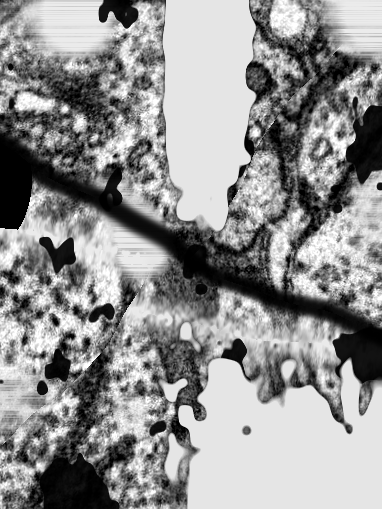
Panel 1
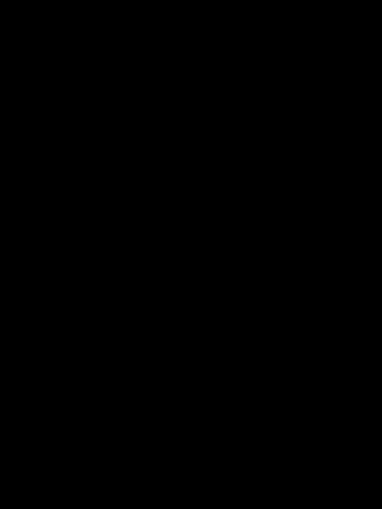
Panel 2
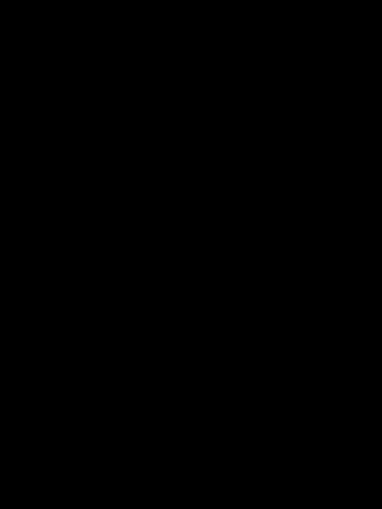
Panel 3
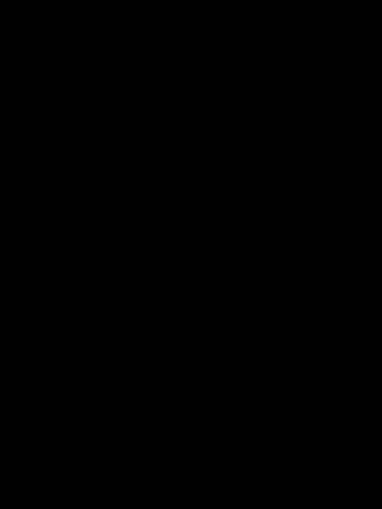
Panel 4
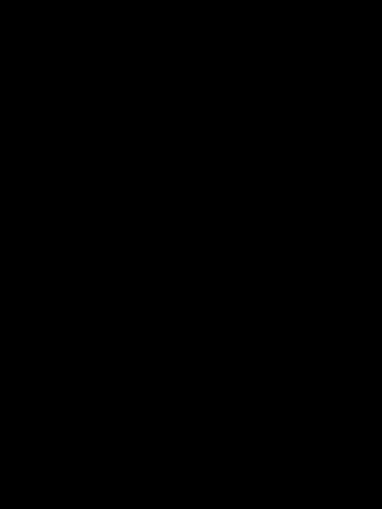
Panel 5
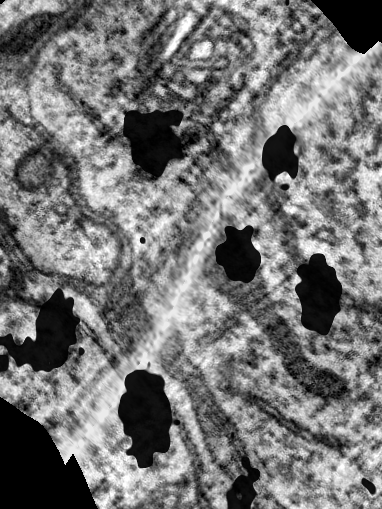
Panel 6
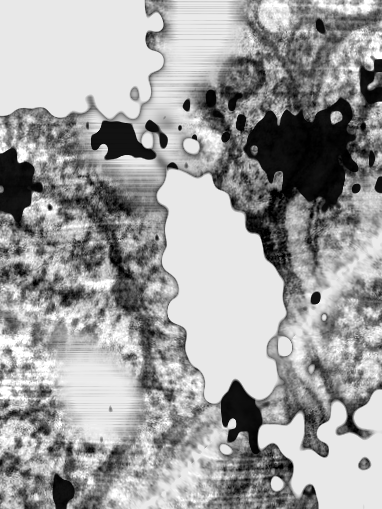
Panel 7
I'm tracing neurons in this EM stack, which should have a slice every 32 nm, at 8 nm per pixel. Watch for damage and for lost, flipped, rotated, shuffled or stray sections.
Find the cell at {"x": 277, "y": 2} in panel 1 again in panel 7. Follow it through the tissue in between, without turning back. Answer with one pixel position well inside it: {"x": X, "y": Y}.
{"x": 274, "y": 15}

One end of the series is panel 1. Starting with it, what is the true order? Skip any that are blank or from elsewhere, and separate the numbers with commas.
1, 6, 7

